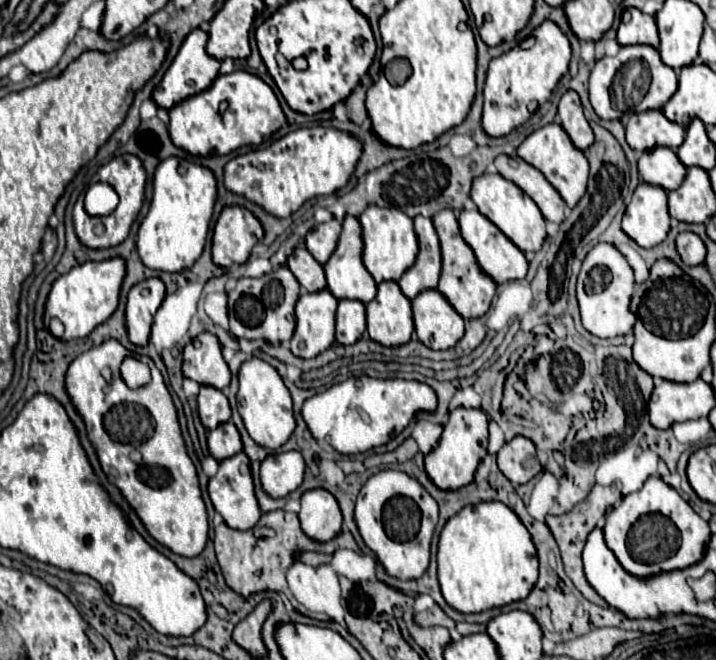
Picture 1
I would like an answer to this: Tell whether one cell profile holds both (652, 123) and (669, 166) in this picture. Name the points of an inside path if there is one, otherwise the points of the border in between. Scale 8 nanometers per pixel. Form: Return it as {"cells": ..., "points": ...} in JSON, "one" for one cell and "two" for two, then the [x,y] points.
{"cells":"two","points":[[639,154],[647,150],[652,150],[657,146],[672,148],[674,151],[676,151]]}

